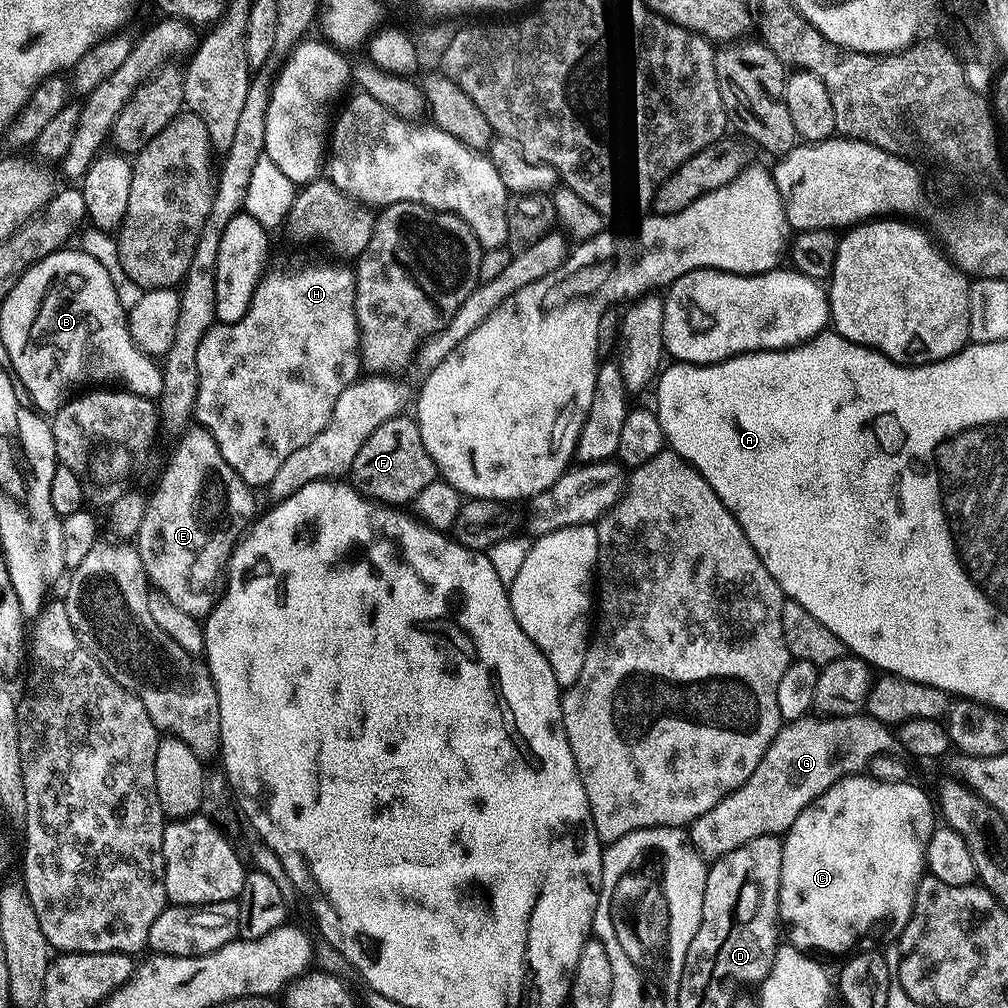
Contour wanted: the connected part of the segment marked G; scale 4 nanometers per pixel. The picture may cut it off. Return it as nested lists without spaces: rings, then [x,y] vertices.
[[[857,714],[855,716],[830,716],[827,718],[805,718],[785,723],[780,732],[770,742],[766,754],[762,754],[762,762],[754,766],[754,774],[742,782],[738,790],[726,794],[718,806],[706,810],[690,825],[692,847],[711,862],[730,854],[730,850],[738,850],[750,838],[763,836],[780,836],[788,831],[788,827],[830,786],[834,786],[842,778],[855,776],[867,769],[868,763],[879,756],[900,756],[902,749],[897,733],[891,727],[878,722],[873,716]]]

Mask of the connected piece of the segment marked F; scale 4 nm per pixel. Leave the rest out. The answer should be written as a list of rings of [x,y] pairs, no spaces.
[[[408,414],[382,422],[382,426],[362,442],[362,450],[358,450],[358,458],[354,458],[350,473],[350,483],[356,491],[370,500],[393,506],[411,505],[417,494],[437,478],[434,458],[430,458],[426,446],[422,446],[422,434],[415,419]]]

